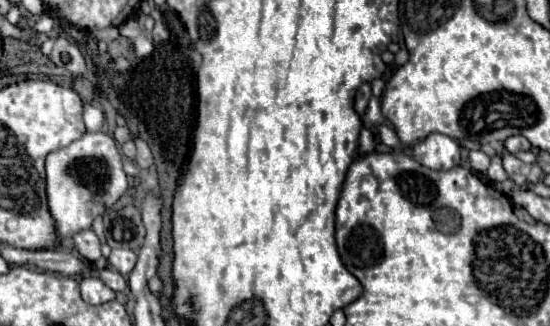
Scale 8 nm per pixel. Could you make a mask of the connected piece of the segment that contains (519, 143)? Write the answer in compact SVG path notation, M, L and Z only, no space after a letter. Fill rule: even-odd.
M517 135L517 137L509 137L509 139L505 141L505 149L511 151L511 153L517 153L517 151L529 151L529 149L531 149L531 143L529 143L525 137Z

